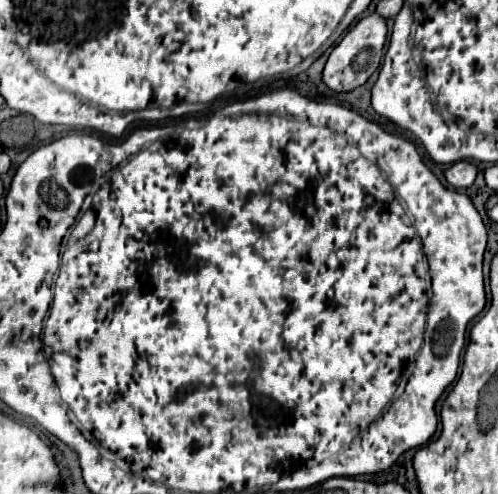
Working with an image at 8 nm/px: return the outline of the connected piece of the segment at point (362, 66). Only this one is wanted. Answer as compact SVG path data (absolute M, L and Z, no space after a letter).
M371 14L361 18L329 54L325 70L323 70L325 86L333 92L351 92L363 86L369 80L369 76L379 68L385 38L387 38L387 24L381 16Z

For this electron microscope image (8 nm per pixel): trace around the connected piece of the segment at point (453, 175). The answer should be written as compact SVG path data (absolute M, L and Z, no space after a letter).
M457 162L451 168L447 168L445 178L453 188L467 188L475 182L477 176L477 168L469 162Z

